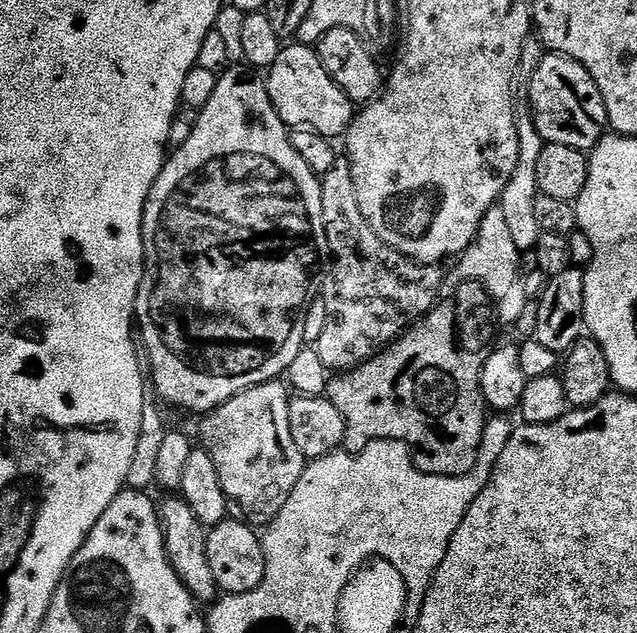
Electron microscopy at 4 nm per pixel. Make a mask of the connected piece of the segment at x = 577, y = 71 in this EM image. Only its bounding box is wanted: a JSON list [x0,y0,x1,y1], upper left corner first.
[535,54,609,153]

